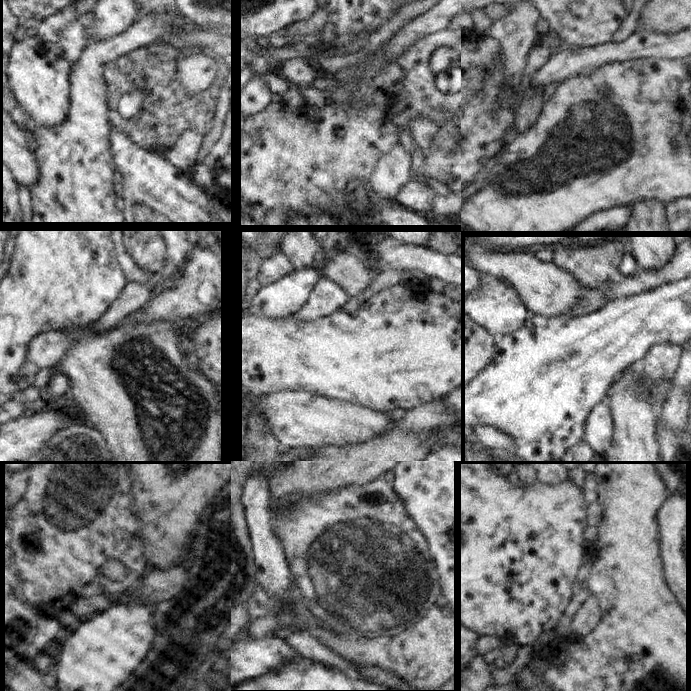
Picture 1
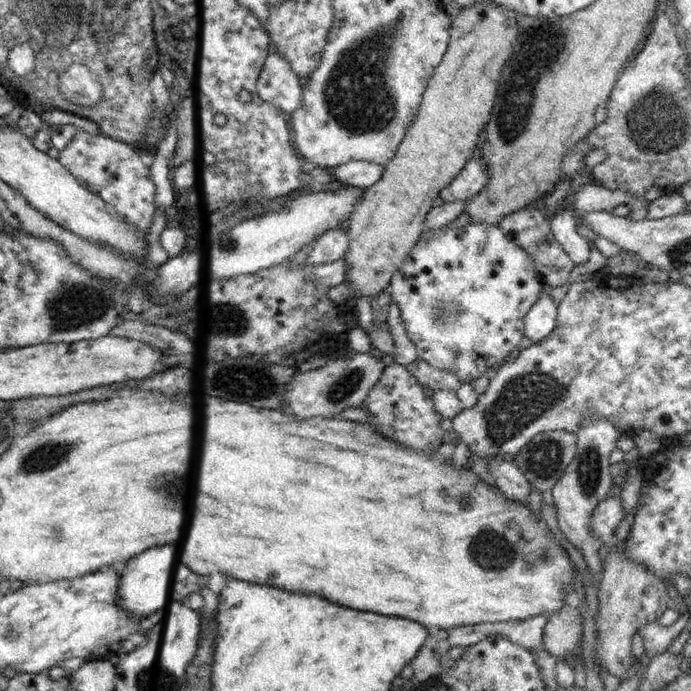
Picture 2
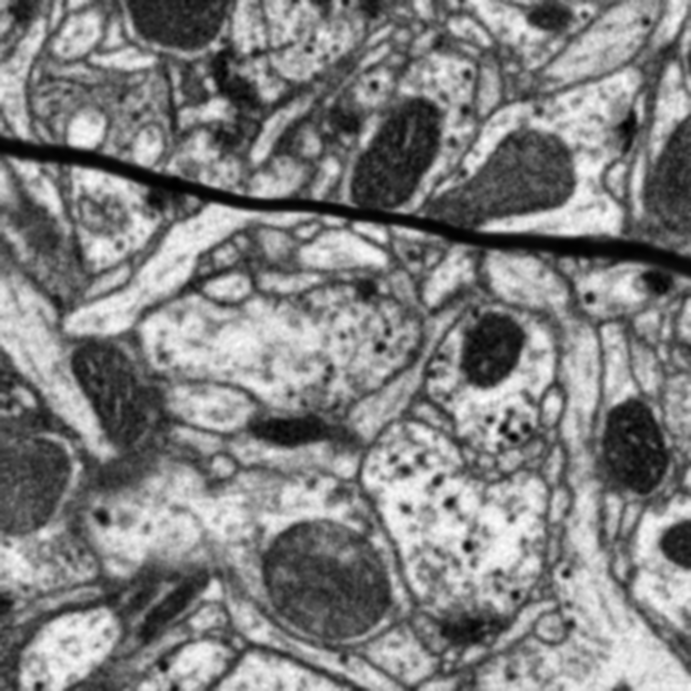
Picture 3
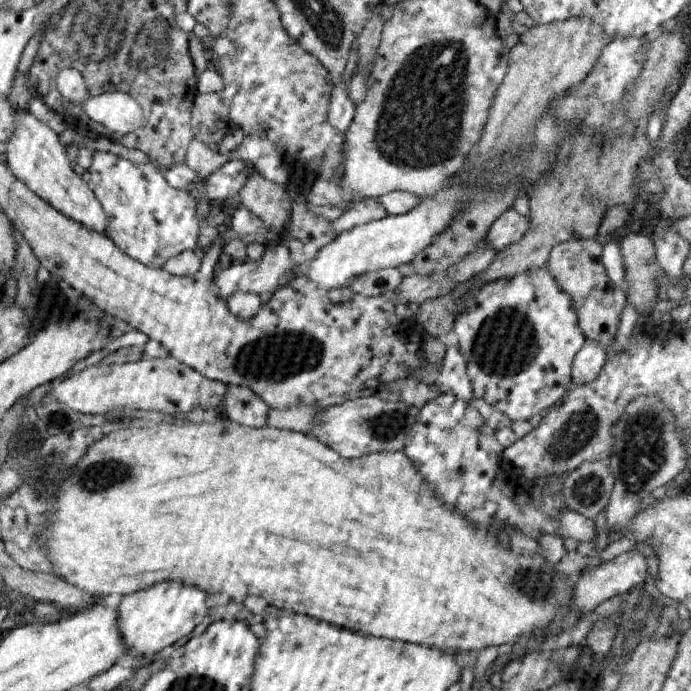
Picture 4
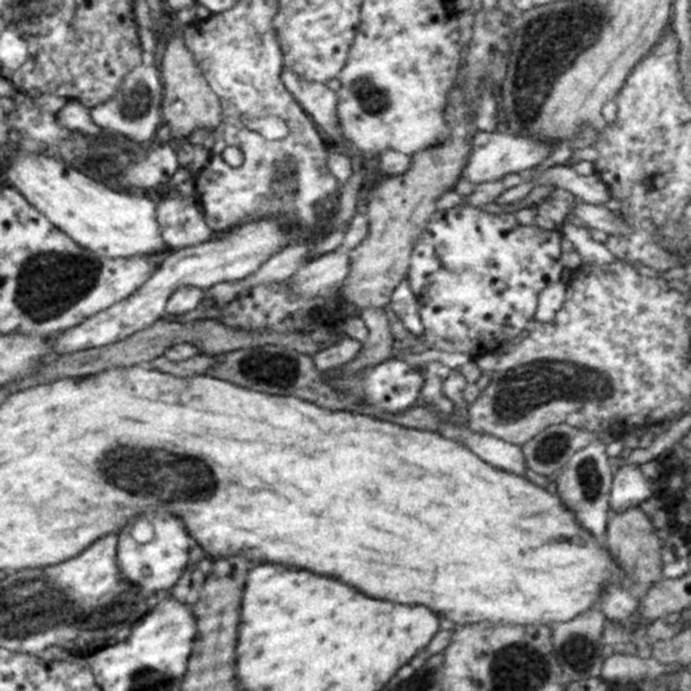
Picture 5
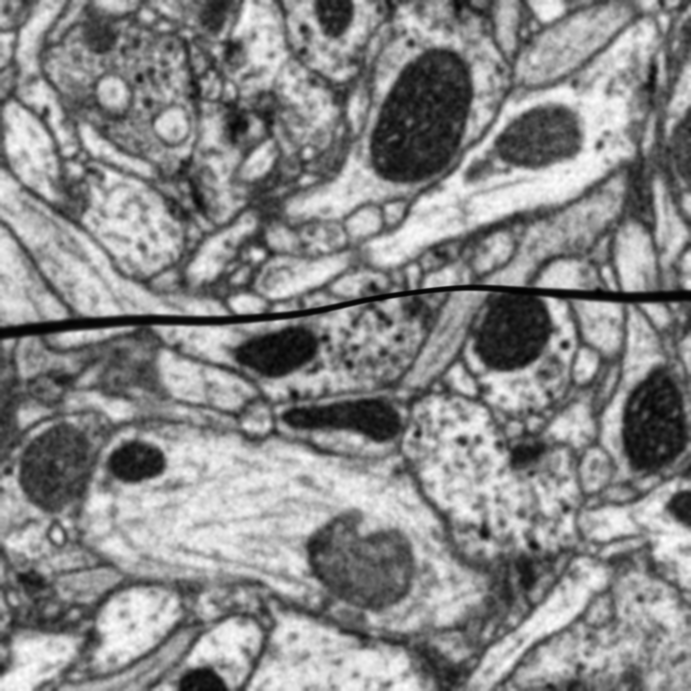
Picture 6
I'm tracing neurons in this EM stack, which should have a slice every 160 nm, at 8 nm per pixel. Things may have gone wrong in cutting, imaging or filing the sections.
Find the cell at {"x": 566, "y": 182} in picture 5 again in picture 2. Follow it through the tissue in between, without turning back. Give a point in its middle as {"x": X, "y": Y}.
{"x": 589, "y": 199}

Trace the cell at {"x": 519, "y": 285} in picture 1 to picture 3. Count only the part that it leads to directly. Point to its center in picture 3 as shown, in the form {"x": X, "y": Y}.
{"x": 614, "y": 689}

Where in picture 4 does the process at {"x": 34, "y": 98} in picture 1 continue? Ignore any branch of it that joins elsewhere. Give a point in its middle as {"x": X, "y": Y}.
{"x": 35, "y": 155}

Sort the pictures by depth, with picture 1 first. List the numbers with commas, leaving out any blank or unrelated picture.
1, 3, 6, 4, 2, 5

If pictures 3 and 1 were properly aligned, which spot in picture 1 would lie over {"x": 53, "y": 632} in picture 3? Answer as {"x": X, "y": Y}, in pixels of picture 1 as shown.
{"x": 103, "y": 626}

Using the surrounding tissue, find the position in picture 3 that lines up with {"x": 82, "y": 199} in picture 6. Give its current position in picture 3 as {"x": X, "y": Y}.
{"x": 63, "y": 175}

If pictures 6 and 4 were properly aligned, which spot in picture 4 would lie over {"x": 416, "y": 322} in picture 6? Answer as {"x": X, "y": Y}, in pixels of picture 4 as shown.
{"x": 416, "y": 329}

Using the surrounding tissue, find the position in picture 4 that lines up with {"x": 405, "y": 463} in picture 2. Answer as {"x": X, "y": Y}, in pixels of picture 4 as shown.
{"x": 454, "y": 493}

